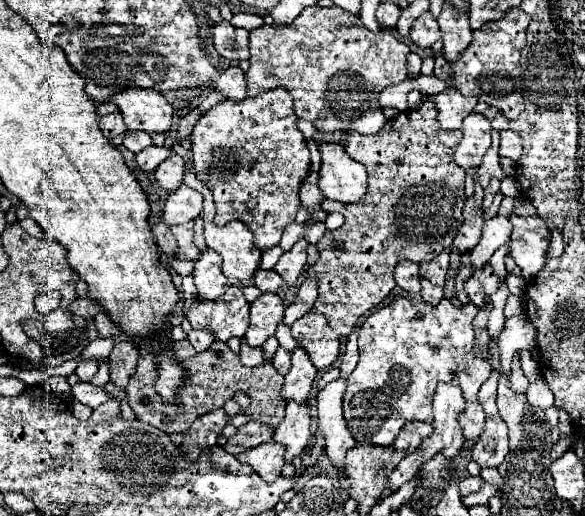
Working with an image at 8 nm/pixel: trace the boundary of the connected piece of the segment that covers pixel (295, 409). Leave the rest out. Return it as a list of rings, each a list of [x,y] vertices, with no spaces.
[[[288,401],[286,407],[286,417],[276,429],[274,441],[282,443],[286,447],[286,461],[292,463],[296,455],[304,451],[310,439],[310,411],[308,405],[296,405],[296,401]]]

